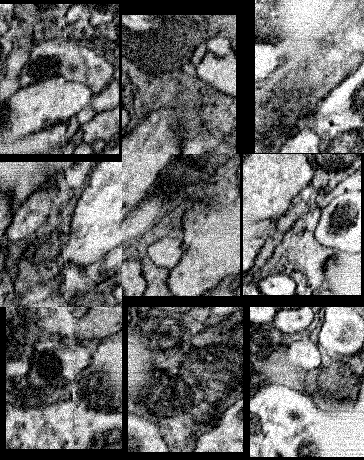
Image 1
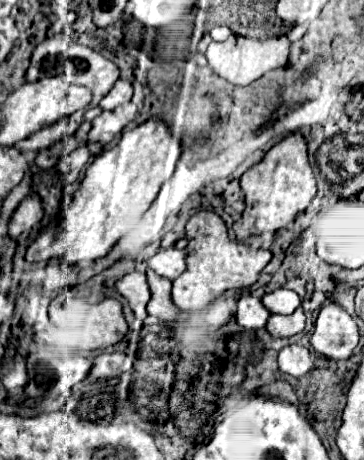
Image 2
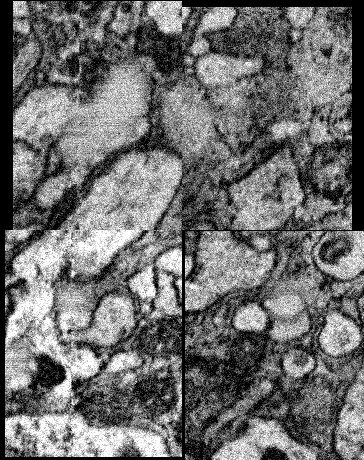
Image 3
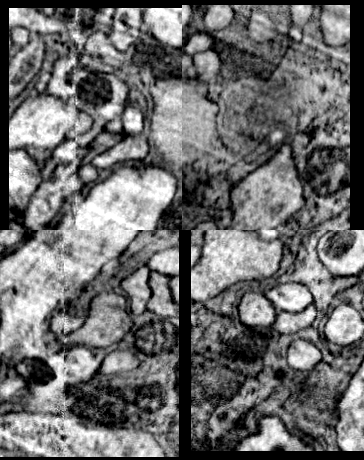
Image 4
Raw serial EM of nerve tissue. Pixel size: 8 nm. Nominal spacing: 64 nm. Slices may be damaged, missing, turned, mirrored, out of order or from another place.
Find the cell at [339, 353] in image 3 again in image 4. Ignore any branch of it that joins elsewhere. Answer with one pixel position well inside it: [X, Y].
[345, 326]

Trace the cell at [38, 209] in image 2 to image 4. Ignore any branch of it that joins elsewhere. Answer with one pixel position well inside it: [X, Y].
[10, 235]

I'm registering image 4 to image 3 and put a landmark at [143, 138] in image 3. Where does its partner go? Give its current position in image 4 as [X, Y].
[140, 146]

